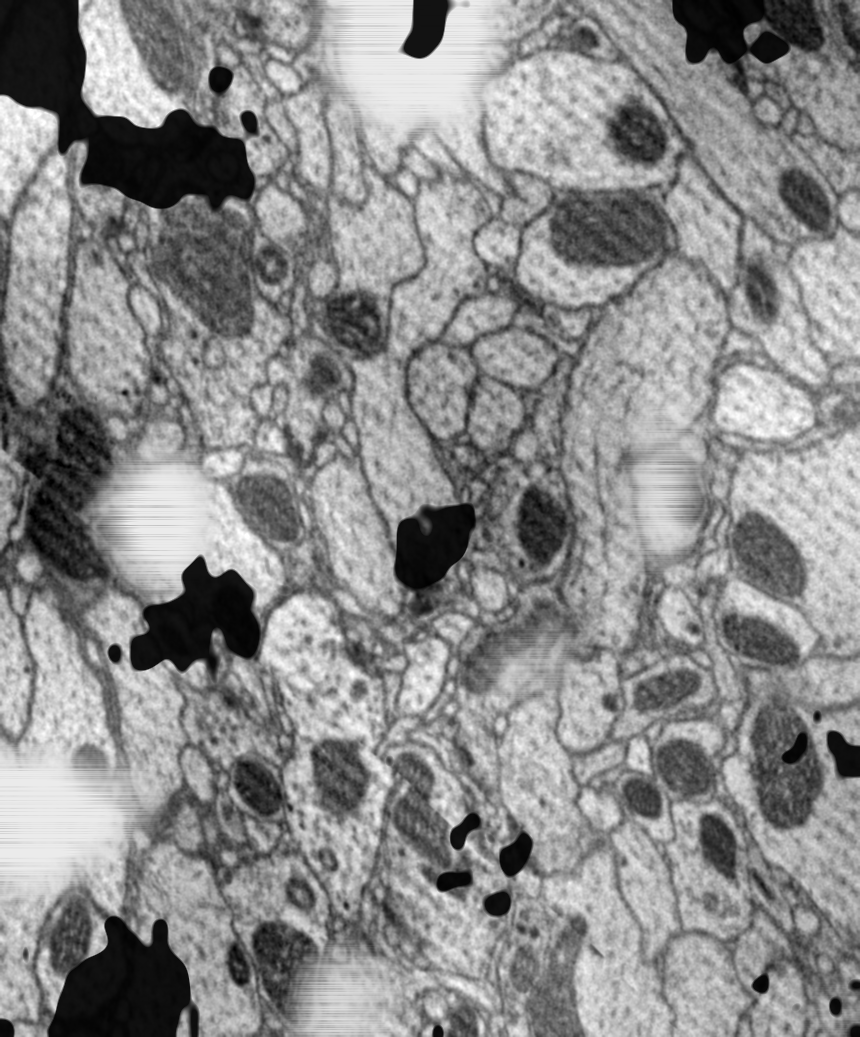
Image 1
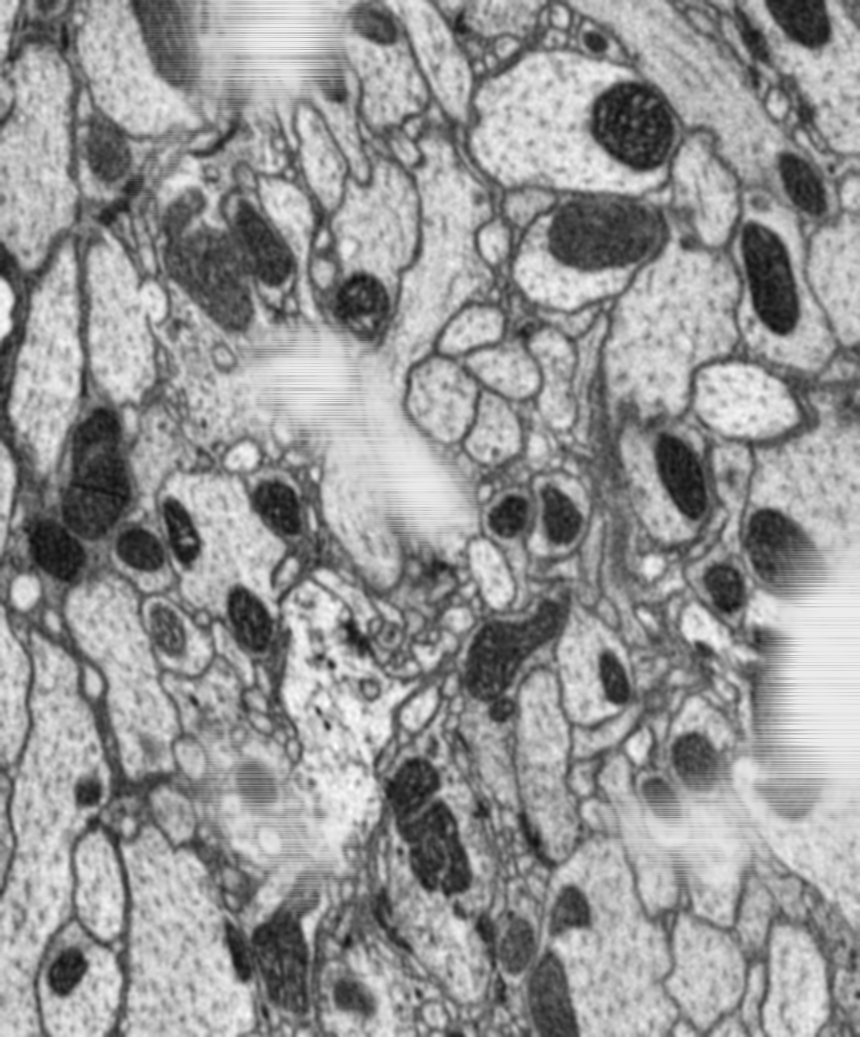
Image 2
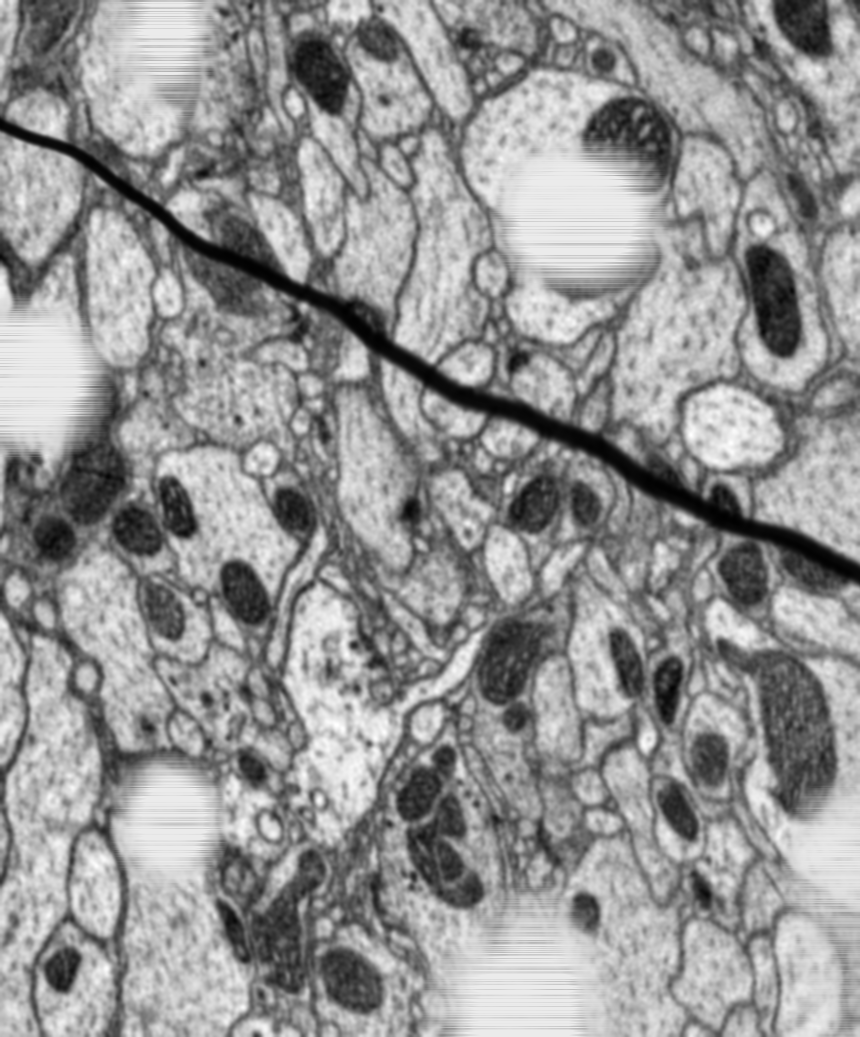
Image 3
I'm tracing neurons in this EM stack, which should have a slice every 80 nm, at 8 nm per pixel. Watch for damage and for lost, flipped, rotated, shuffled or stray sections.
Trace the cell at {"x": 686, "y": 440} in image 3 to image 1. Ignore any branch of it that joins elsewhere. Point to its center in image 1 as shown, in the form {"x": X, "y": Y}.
{"x": 760, "y": 404}

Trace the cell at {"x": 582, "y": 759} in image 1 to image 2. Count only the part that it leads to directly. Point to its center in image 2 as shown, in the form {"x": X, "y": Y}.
{"x": 582, "y": 777}

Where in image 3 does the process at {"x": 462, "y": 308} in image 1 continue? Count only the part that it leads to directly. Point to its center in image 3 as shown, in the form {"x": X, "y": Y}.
{"x": 473, "y": 365}

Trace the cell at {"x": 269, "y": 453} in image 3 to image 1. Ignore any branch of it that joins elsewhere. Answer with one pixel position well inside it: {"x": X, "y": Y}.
{"x": 223, "y": 464}

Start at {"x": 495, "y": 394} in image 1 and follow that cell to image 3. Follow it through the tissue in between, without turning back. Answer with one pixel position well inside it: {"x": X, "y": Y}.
{"x": 513, "y": 430}

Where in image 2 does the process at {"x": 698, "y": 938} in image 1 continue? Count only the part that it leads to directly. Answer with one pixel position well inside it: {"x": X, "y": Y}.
{"x": 709, "y": 976}

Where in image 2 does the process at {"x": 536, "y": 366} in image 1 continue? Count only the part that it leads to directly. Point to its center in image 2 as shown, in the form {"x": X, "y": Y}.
{"x": 507, "y": 368}

